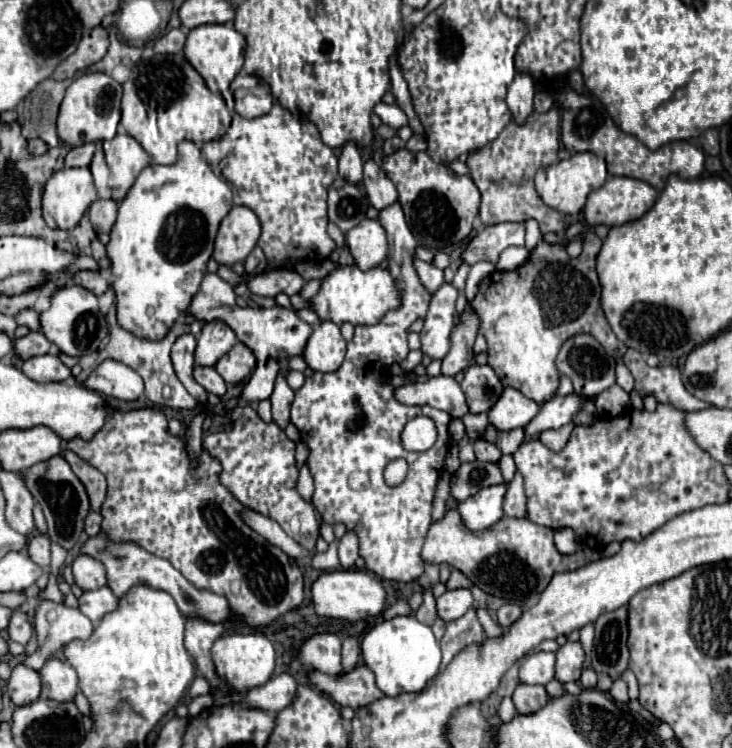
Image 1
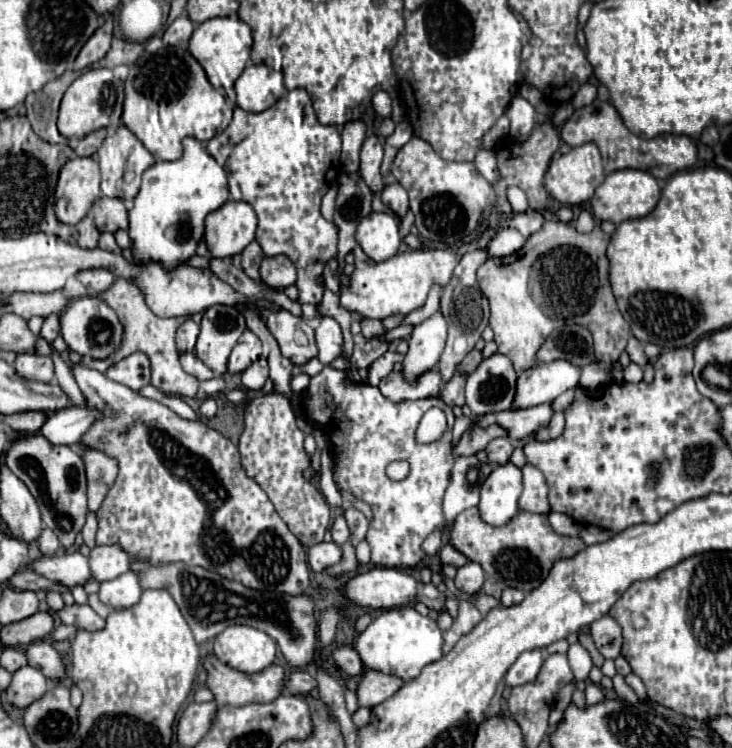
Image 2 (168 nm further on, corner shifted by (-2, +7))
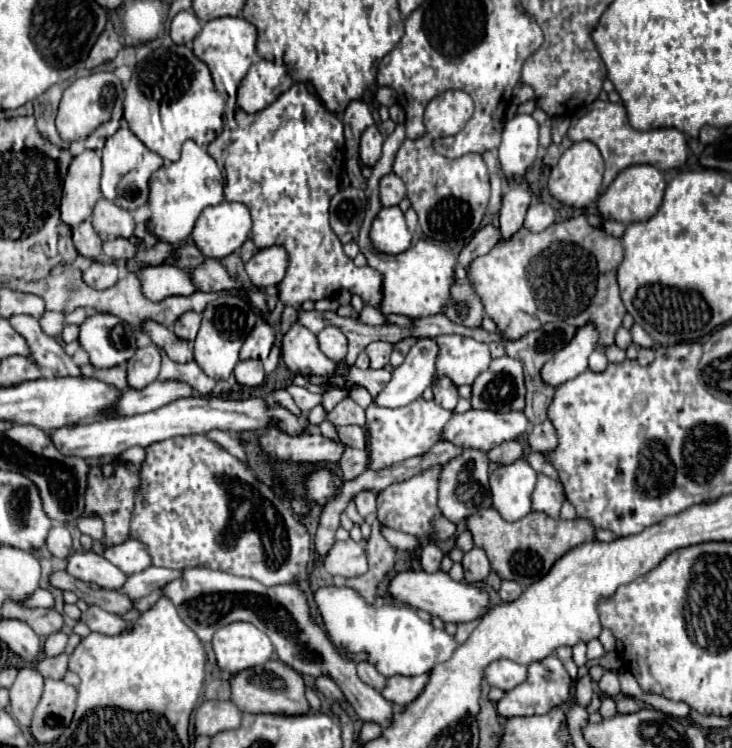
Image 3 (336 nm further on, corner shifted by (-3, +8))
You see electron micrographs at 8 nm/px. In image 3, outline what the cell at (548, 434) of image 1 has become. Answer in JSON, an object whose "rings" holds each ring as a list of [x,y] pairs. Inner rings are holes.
{"rings":[[[544,420],[536,426],[532,426],[530,434],[528,434],[528,444],[532,450],[536,452],[548,452],[554,450],[558,444],[558,436],[556,436],[556,428],[550,420]]]}

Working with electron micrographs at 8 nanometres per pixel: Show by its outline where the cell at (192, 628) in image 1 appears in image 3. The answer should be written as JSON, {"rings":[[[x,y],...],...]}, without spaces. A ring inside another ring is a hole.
{"rings":[[[268,660],[264,666],[238,672],[230,678],[230,700],[242,710],[252,714],[304,714],[308,700],[304,696],[302,676],[280,660]]]}

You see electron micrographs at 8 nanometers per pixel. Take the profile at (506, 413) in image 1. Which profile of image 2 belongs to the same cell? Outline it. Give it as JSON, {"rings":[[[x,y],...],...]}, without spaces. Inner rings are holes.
{"rings":[[[563,359],[539,363],[535,367],[525,369],[517,379],[517,395],[513,409],[551,403],[563,391],[573,389],[579,383],[579,375],[581,367]]]}

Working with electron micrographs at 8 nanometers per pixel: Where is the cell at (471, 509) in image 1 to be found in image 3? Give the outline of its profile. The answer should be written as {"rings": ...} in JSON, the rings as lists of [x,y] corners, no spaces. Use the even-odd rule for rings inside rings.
{"rings":[[[526,460],[500,466],[490,474],[492,506],[508,522],[516,522],[532,510],[530,494],[534,490],[538,472]]]}

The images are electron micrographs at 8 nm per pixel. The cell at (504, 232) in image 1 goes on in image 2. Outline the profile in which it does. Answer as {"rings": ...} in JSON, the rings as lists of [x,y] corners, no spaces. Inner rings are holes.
{"rings":[[[527,209],[525,213],[519,213],[515,215],[513,219],[509,221],[501,221],[497,229],[501,229],[503,225],[515,225],[515,229],[519,229],[519,233],[523,233],[525,237],[537,233],[545,223],[545,215],[541,211],[535,211],[535,209]]]}

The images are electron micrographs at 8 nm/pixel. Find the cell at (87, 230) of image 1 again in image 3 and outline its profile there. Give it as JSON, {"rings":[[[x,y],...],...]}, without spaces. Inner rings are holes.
{"rings":[[[90,218],[84,220],[82,224],[74,226],[72,230],[74,230],[74,246],[84,258],[92,260],[92,258],[102,256],[102,240],[100,240],[98,232],[94,230]]]}

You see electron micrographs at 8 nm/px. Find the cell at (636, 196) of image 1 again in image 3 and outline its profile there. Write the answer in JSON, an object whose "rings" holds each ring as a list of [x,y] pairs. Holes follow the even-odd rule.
{"rings":[[[628,166],[626,170],[622,170],[616,180],[598,196],[598,212],[602,216],[602,220],[618,220],[622,224],[630,224],[630,222],[642,222],[648,220],[650,216],[656,214],[662,196],[664,196],[664,176],[660,170],[656,170],[654,166]]]}

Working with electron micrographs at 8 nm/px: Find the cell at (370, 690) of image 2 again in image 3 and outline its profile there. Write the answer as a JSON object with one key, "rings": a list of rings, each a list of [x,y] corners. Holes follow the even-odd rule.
{"rings":[[[428,674],[422,676],[390,676],[386,680],[386,686],[382,690],[382,696],[390,702],[390,704],[408,704],[412,702],[424,688],[428,680]]]}

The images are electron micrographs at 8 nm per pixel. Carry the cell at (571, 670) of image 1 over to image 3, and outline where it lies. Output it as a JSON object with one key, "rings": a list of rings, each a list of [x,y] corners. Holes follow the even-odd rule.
{"rings":[[[556,654],[532,662],[528,666],[528,678],[524,684],[512,688],[506,692],[506,696],[496,704],[498,706],[498,714],[502,714],[504,718],[514,718],[514,716],[536,716],[536,714],[548,714],[552,708],[564,706],[568,700],[568,684],[570,684],[570,676],[566,672],[566,668],[562,666],[560,658]]]}

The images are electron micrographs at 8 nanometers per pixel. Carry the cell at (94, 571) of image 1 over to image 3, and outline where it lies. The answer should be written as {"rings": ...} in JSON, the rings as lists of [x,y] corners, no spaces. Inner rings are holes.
{"rings":[[[126,540],[124,544],[104,548],[102,556],[108,562],[116,564],[116,568],[120,568],[124,574],[142,572],[144,568],[150,566],[150,556],[146,552],[146,546],[138,540]]]}

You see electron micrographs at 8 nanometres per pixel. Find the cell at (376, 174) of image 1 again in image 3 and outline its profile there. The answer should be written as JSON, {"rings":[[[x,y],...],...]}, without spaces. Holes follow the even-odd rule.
{"rings":[[[370,126],[364,130],[360,140],[360,160],[364,166],[374,168],[374,164],[382,154],[382,144],[384,144],[384,136],[378,132],[376,126]]]}

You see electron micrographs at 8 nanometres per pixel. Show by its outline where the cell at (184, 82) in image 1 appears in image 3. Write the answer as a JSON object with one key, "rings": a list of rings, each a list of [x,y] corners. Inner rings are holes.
{"rings":[[[172,44],[166,50],[154,50],[150,56],[144,56],[144,58],[140,56],[140,60],[136,64],[136,72],[132,76],[130,86],[126,88],[126,98],[124,98],[124,118],[130,126],[130,130],[152,152],[160,154],[164,164],[178,162],[184,140],[194,140],[200,146],[210,144],[222,132],[226,122],[224,116],[234,116],[236,110],[237,108],[235,110],[228,108],[226,100],[216,92],[208,66],[202,60],[198,60],[192,50],[188,50],[186,46],[178,46],[178,44]]]}

